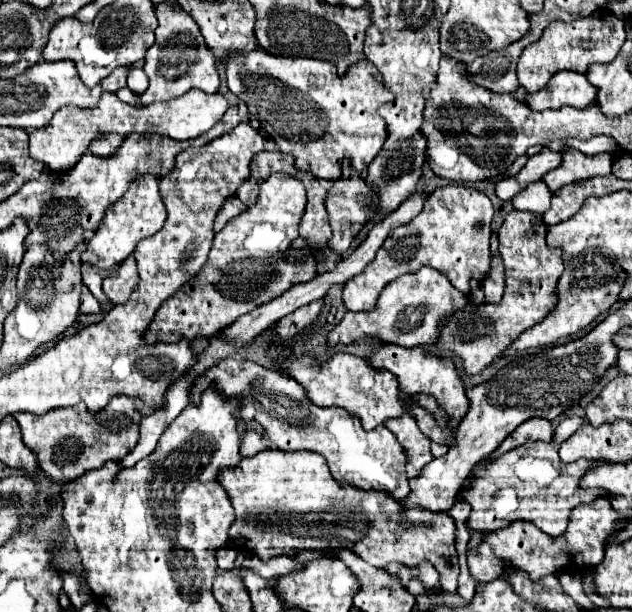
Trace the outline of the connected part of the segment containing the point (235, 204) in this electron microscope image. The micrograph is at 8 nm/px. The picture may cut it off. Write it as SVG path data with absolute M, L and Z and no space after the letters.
M238 197L228 199L228 201L224 203L224 207L222 207L222 211L220 211L220 213L218 213L218 217L216 217L214 231L222 231L230 219L238 217L238 215L240 215L240 213L244 213L246 209L248 209L248 205L244 205Z

